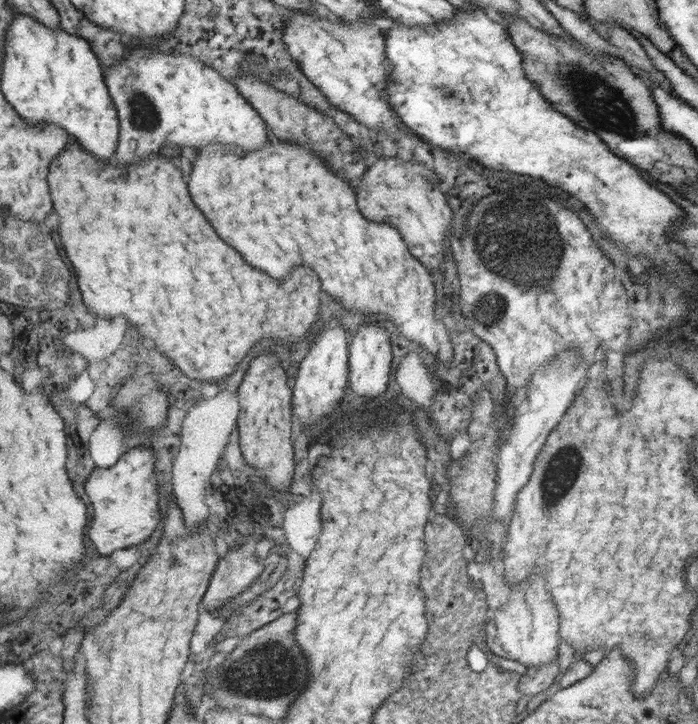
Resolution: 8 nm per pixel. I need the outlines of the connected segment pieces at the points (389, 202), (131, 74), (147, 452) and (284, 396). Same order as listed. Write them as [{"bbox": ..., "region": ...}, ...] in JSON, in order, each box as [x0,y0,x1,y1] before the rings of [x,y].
[{"bbox":[357,156,455,272],"region":[[[371,156],[367,163],[367,172],[357,190],[358,208],[362,215],[378,223],[395,225],[407,241],[412,255],[424,261],[432,272],[440,270],[438,266],[442,264],[442,248],[446,238],[444,232],[448,232],[450,218],[455,212],[450,208],[447,196],[435,176],[430,176],[427,165],[403,161],[398,157]]]},{"bbox":[105,44,267,162],"region":[[[150,44],[146,47],[135,47],[128,52],[128,56],[124,55],[123,58],[112,67],[105,68],[107,73],[107,81],[111,88],[112,96],[115,97],[116,108],[119,109],[120,117],[120,162],[132,162],[136,160],[134,156],[144,158],[152,154],[152,152],[159,152],[166,146],[174,147],[178,145],[180,148],[190,146],[195,152],[200,151],[202,147],[208,146],[210,143],[224,143],[224,145],[232,145],[244,149],[244,152],[250,152],[254,149],[267,146],[266,142],[266,122],[262,122],[259,112],[256,108],[238,91],[234,84],[230,83],[229,78],[225,78],[220,72],[210,65],[206,65],[198,57],[192,57],[186,53],[174,53],[174,51],[162,51],[158,48],[158,44]]]},{"bbox":[88,446,160,556],"region":[[[144,446],[134,447],[126,451],[114,468],[110,470],[98,468],[88,482],[92,502],[96,510],[102,510],[96,514],[92,522],[92,532],[88,536],[102,556],[111,556],[128,546],[145,542],[160,522],[158,486],[152,484],[154,478],[152,451],[151,448]]]},{"bbox":[237,352,296,492],"region":[[[264,352],[250,362],[237,393],[240,399],[237,426],[242,457],[258,469],[259,476],[265,477],[272,487],[288,492],[292,480],[296,480],[295,388],[292,388],[292,379],[288,380],[288,368],[280,363],[276,352]]]}]

